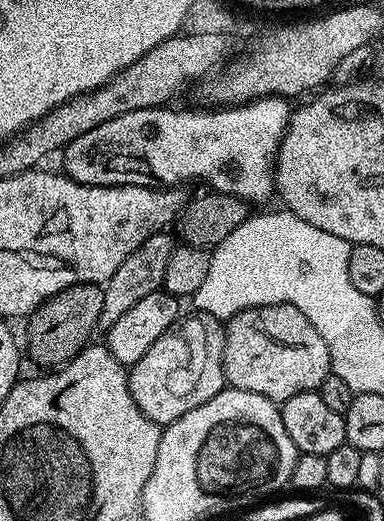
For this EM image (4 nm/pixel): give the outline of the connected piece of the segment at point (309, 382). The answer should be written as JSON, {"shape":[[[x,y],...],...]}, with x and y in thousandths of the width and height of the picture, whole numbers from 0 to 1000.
{"shape":[[[747,582],[635,593],[586,622],[583,716],[602,743],[677,754],[732,777],[771,754],[828,750],[839,733],[865,718],[854,662],[823,639],[813,616]]]}

